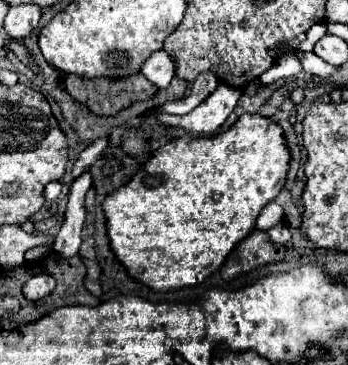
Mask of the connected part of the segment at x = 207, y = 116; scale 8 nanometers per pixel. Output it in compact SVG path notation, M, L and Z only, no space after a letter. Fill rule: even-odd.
M219 83L219 87L205 101L201 101L191 113L187 113L183 117L155 113L153 117L159 119L165 125L175 125L175 127L183 127L183 129L193 131L193 133L211 135L231 115L231 111L235 109L239 97L241 97L241 91L237 87Z

